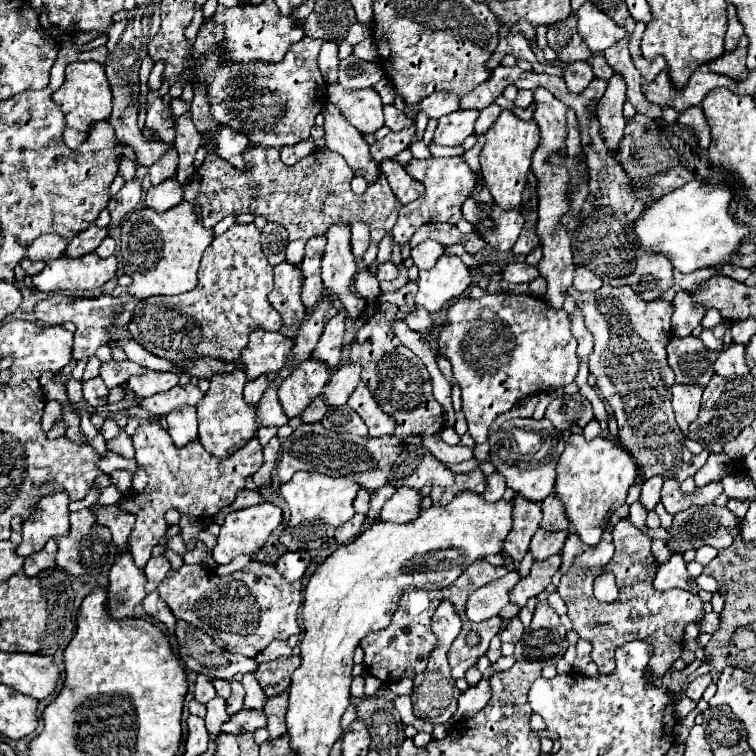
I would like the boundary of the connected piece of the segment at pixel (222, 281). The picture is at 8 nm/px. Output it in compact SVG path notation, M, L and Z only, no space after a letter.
M234 224L206 248L198 270L198 286L180 296L154 296L138 302L128 330L148 352L172 362L200 356L234 362L248 344L250 332L280 330L280 314L268 302L272 286L274 270L260 248L258 228L254 224Z

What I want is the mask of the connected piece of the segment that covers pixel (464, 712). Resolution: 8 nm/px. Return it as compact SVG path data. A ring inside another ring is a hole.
M482 680L480 684L468 688L458 698L458 710L454 714L454 720L460 722L460 720L472 718L476 712L480 712L488 704L490 698L492 698L492 690L490 690L488 680Z

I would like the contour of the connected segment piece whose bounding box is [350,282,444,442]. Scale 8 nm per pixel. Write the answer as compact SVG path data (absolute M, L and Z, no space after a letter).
M408 282L400 290L386 292L376 300L376 312L366 322L366 326L356 334L356 342L350 350L350 360L362 366L362 382L368 384L374 398L380 402L386 414L390 414L398 426L394 436L402 442L410 436L430 436L444 428L444 410L432 396L432 382L422 360L412 354L394 334L390 322L400 320L398 316L408 316L416 310L414 296L418 292L416 282Z

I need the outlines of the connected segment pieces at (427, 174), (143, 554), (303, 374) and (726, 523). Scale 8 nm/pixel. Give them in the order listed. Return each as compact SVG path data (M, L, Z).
M428 158L428 160L410 160L406 166L406 172L422 182L426 186L424 200L416 200L414 204L406 204L398 212L398 222L392 230L394 240L398 244L408 244L412 234L428 222L440 222L440 224L458 224L462 220L462 204L472 196L476 186L476 176L470 170L470 166L462 158Z
M142 420L142 426L136 430L132 440L136 450L134 460L148 472L150 480L142 492L134 494L130 502L118 504L118 508L136 516L136 524L128 536L128 546L138 568L146 566L152 556L152 548L166 534L168 524L164 520L164 514L170 508L194 518L212 518L234 502L236 492L246 488L246 478L254 476L262 466L262 446L258 438L252 438L230 458L214 458L202 448L198 440L184 448L176 448L166 430L162 430L156 422Z
M314 358L300 364L278 388L278 400L288 418L300 416L308 404L322 394L322 388L328 384L328 368L324 362Z
M690 506L674 516L674 526L668 532L674 536L674 540L668 542L674 552L700 548L704 544L724 550L730 548L740 532L740 518L736 518L726 506Z

